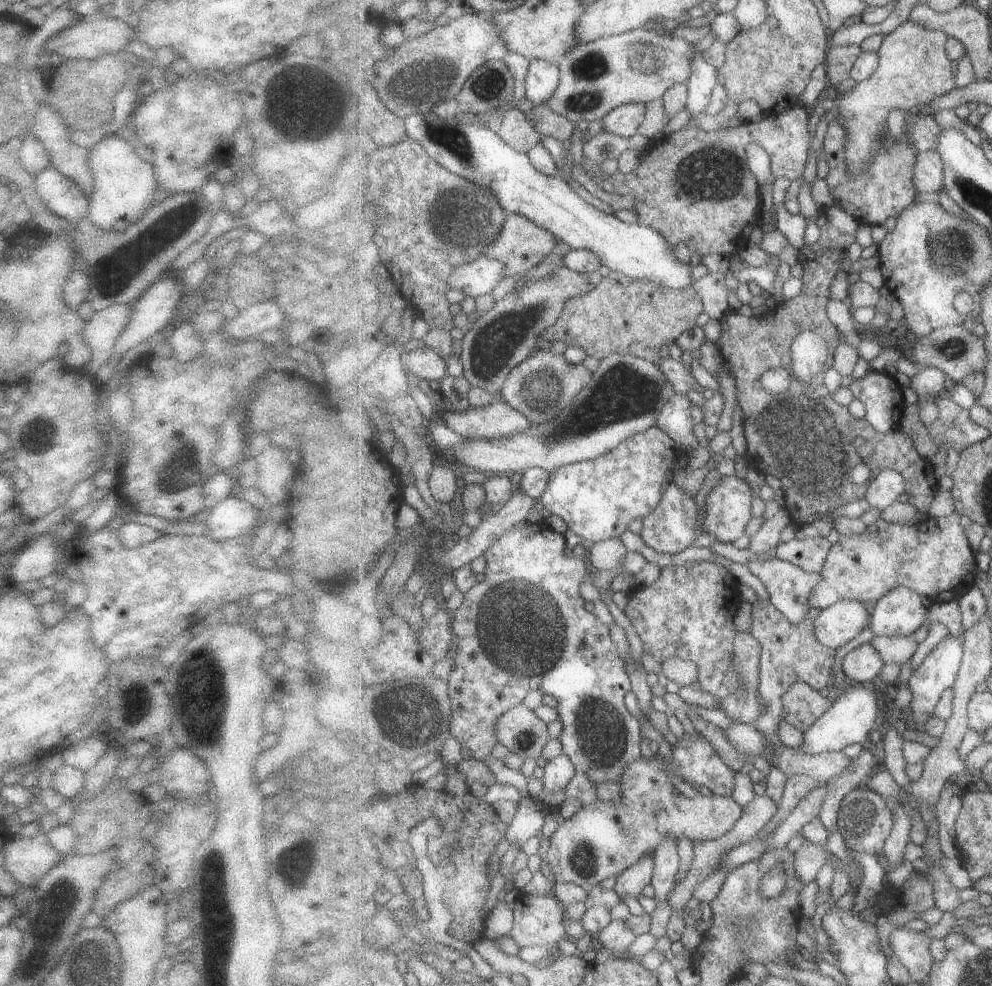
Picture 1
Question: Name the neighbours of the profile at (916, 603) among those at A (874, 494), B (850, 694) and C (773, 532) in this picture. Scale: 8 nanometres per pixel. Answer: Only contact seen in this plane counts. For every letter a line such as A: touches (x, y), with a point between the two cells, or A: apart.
A: apart
B: apart
C: apart

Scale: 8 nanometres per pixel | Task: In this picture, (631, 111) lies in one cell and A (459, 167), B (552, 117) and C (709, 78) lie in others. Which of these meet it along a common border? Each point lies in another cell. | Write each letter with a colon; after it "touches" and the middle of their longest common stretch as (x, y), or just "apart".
A: apart
B: apart
C: apart

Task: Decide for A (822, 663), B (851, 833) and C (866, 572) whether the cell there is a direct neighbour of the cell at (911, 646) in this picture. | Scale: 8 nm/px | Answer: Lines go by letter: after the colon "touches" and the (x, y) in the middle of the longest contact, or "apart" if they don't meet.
A: apart
B: apart
C: apart

